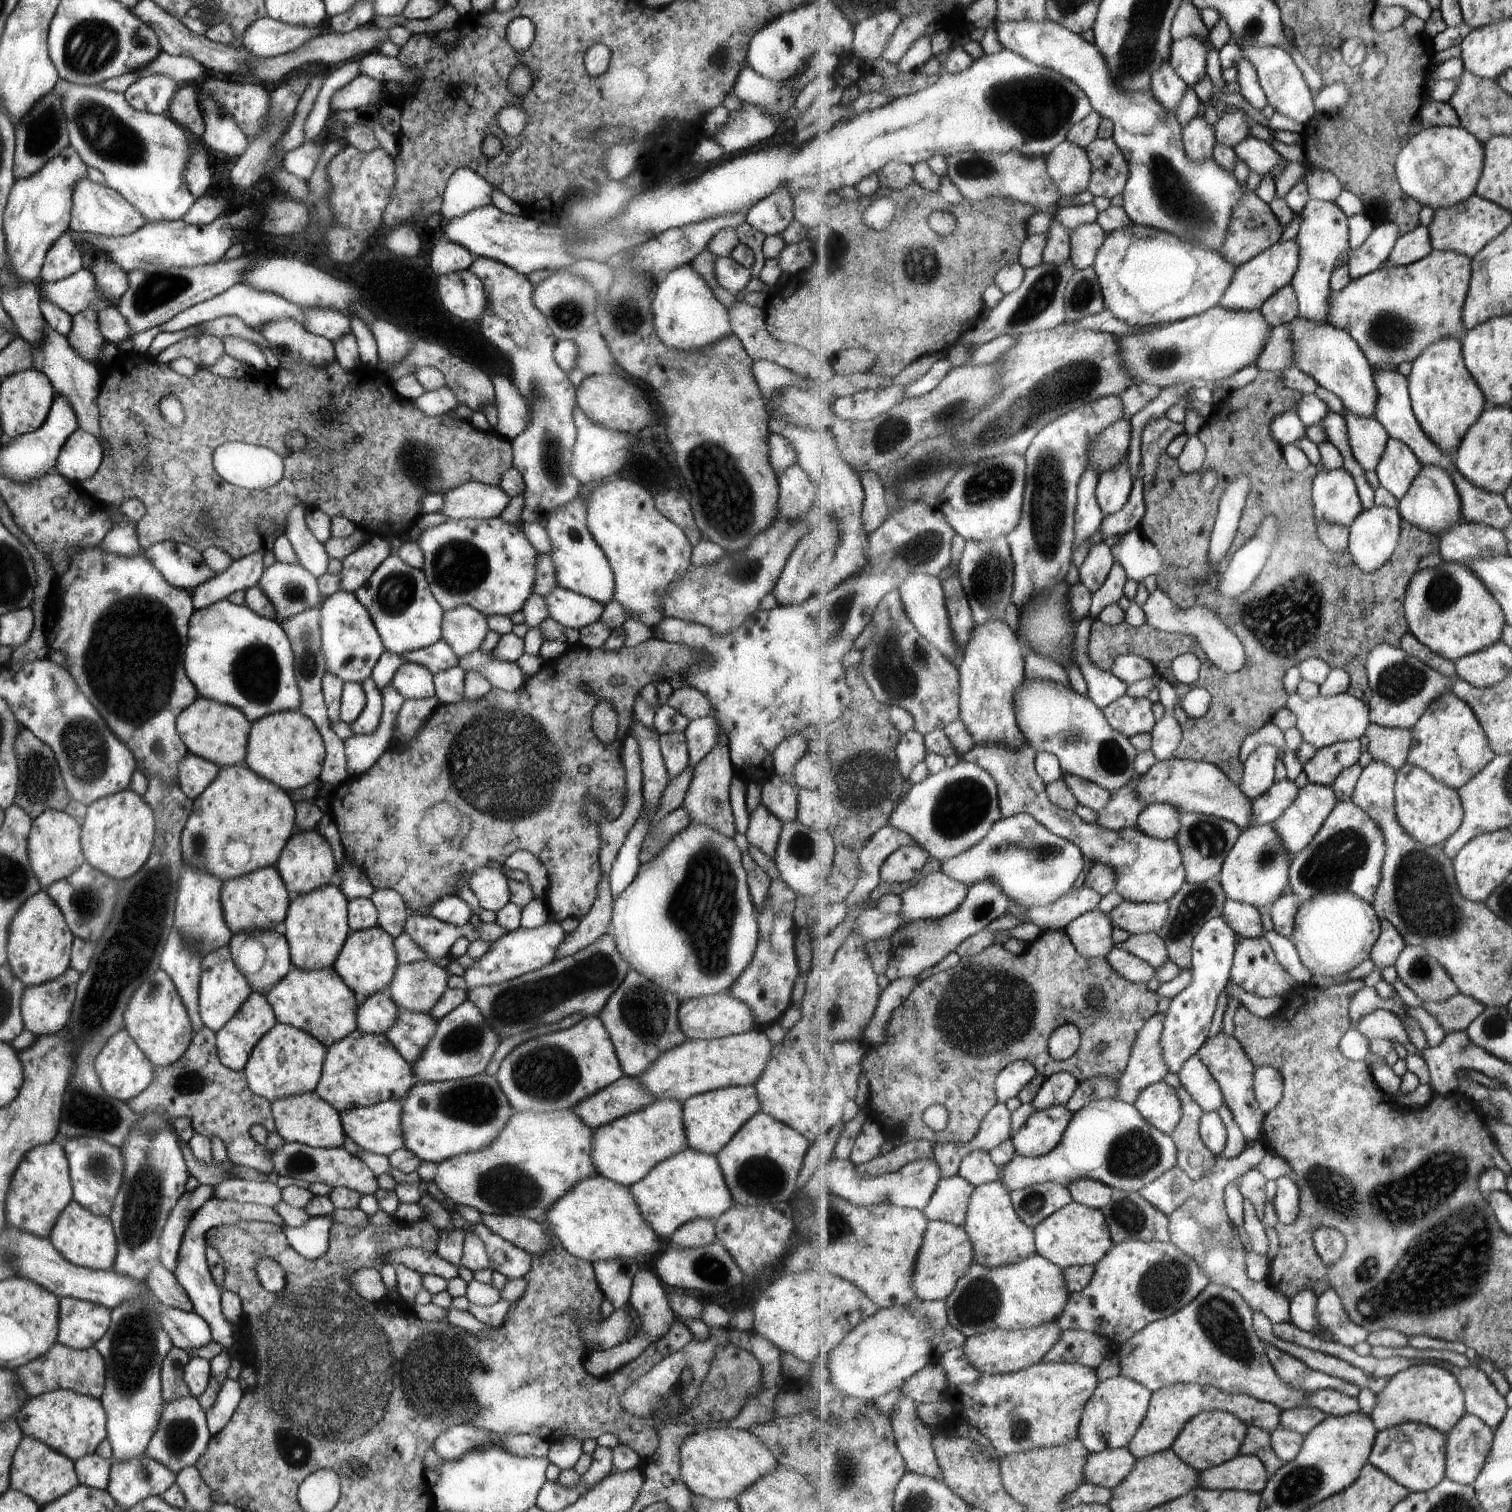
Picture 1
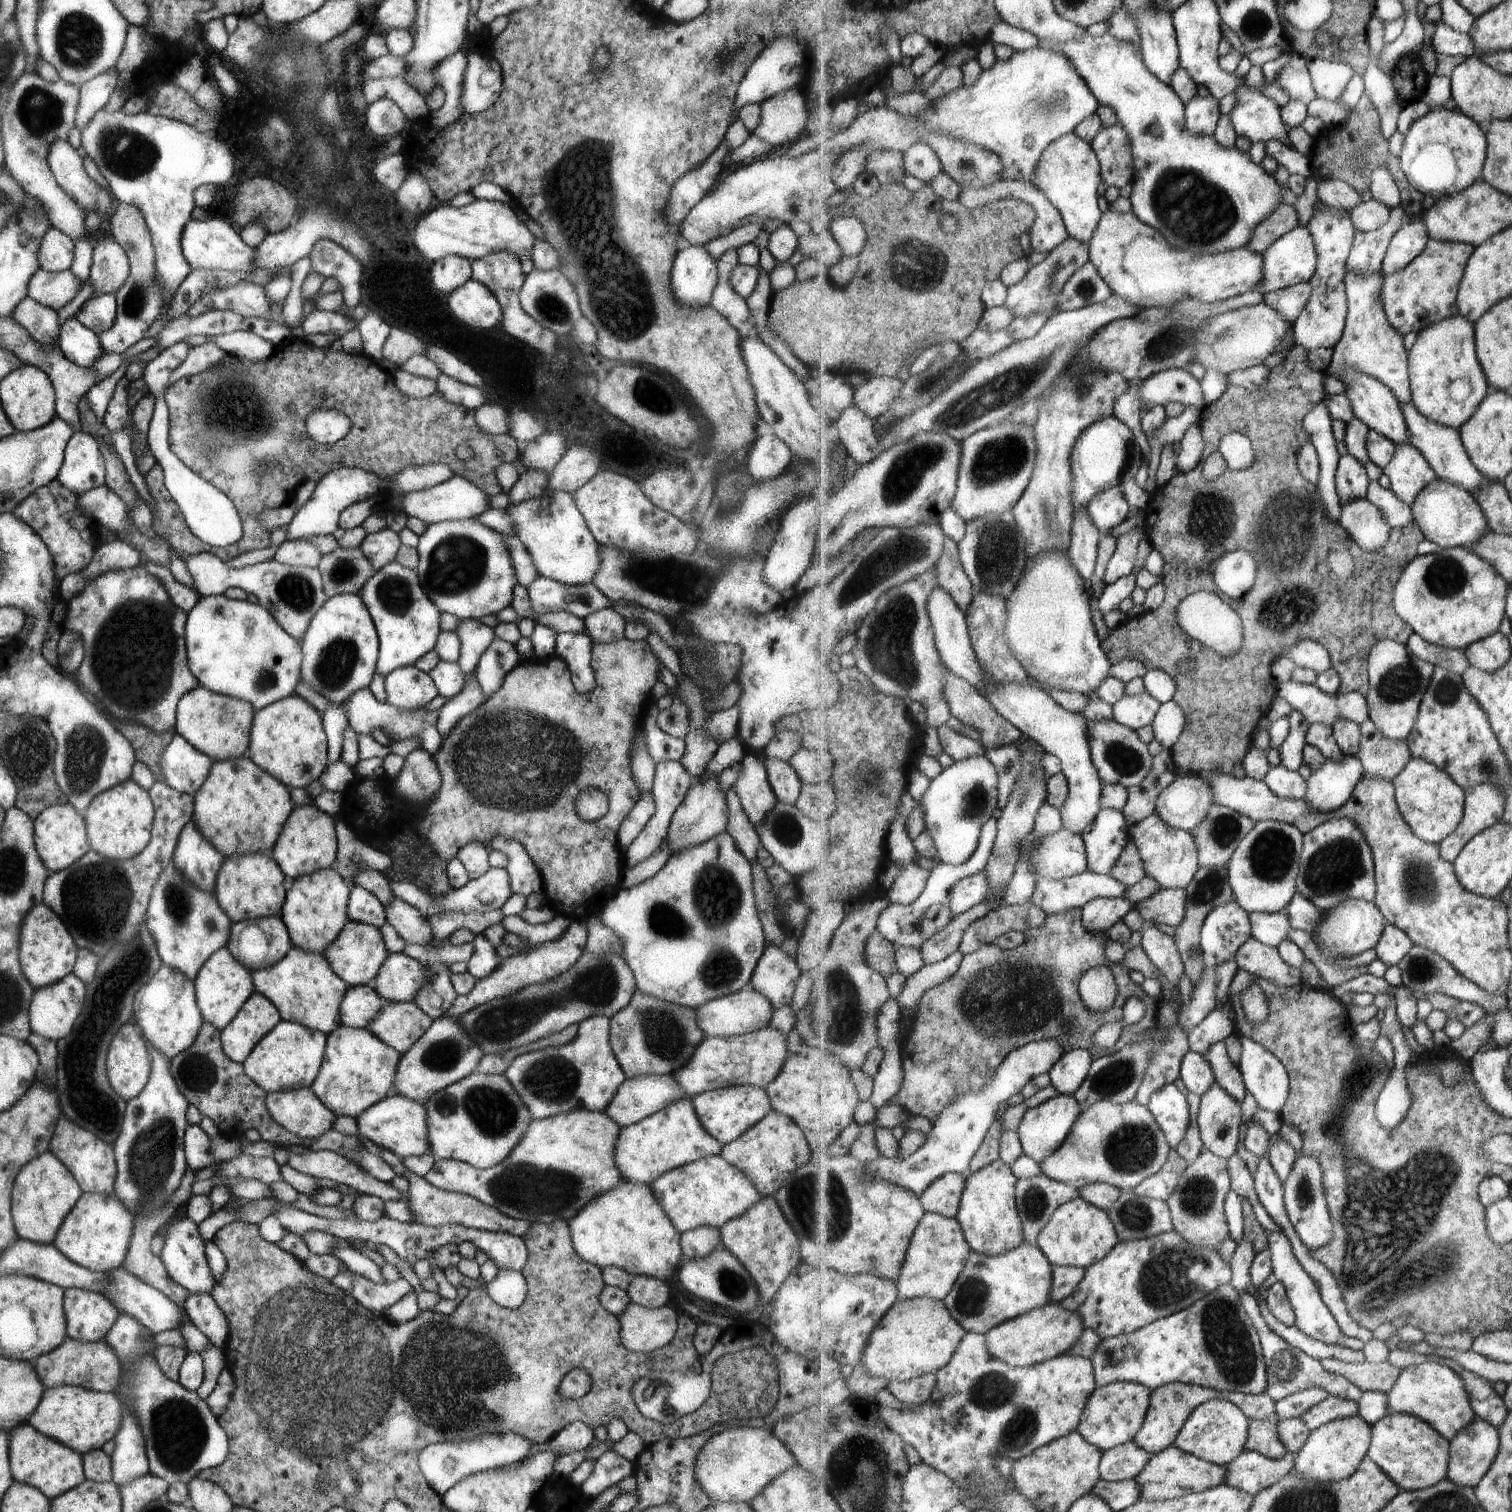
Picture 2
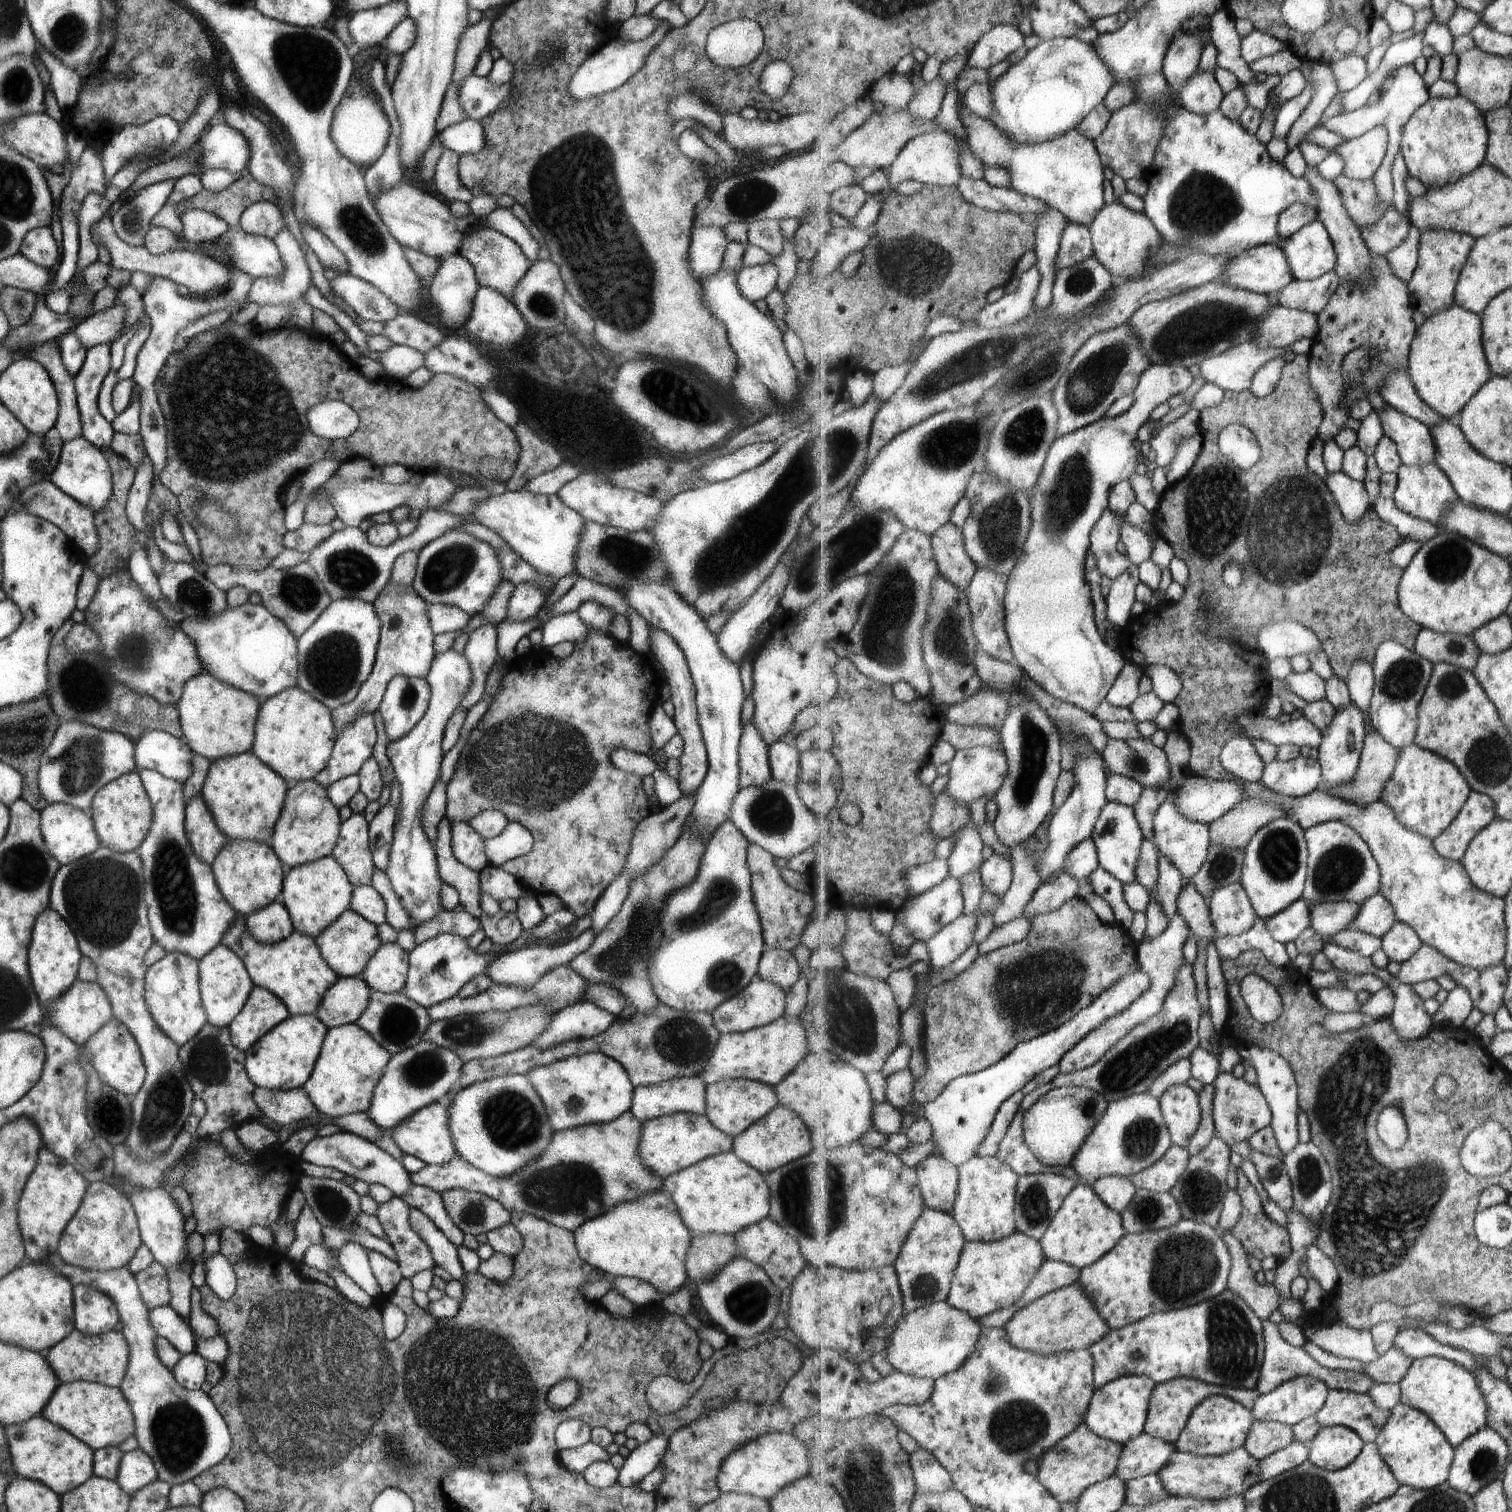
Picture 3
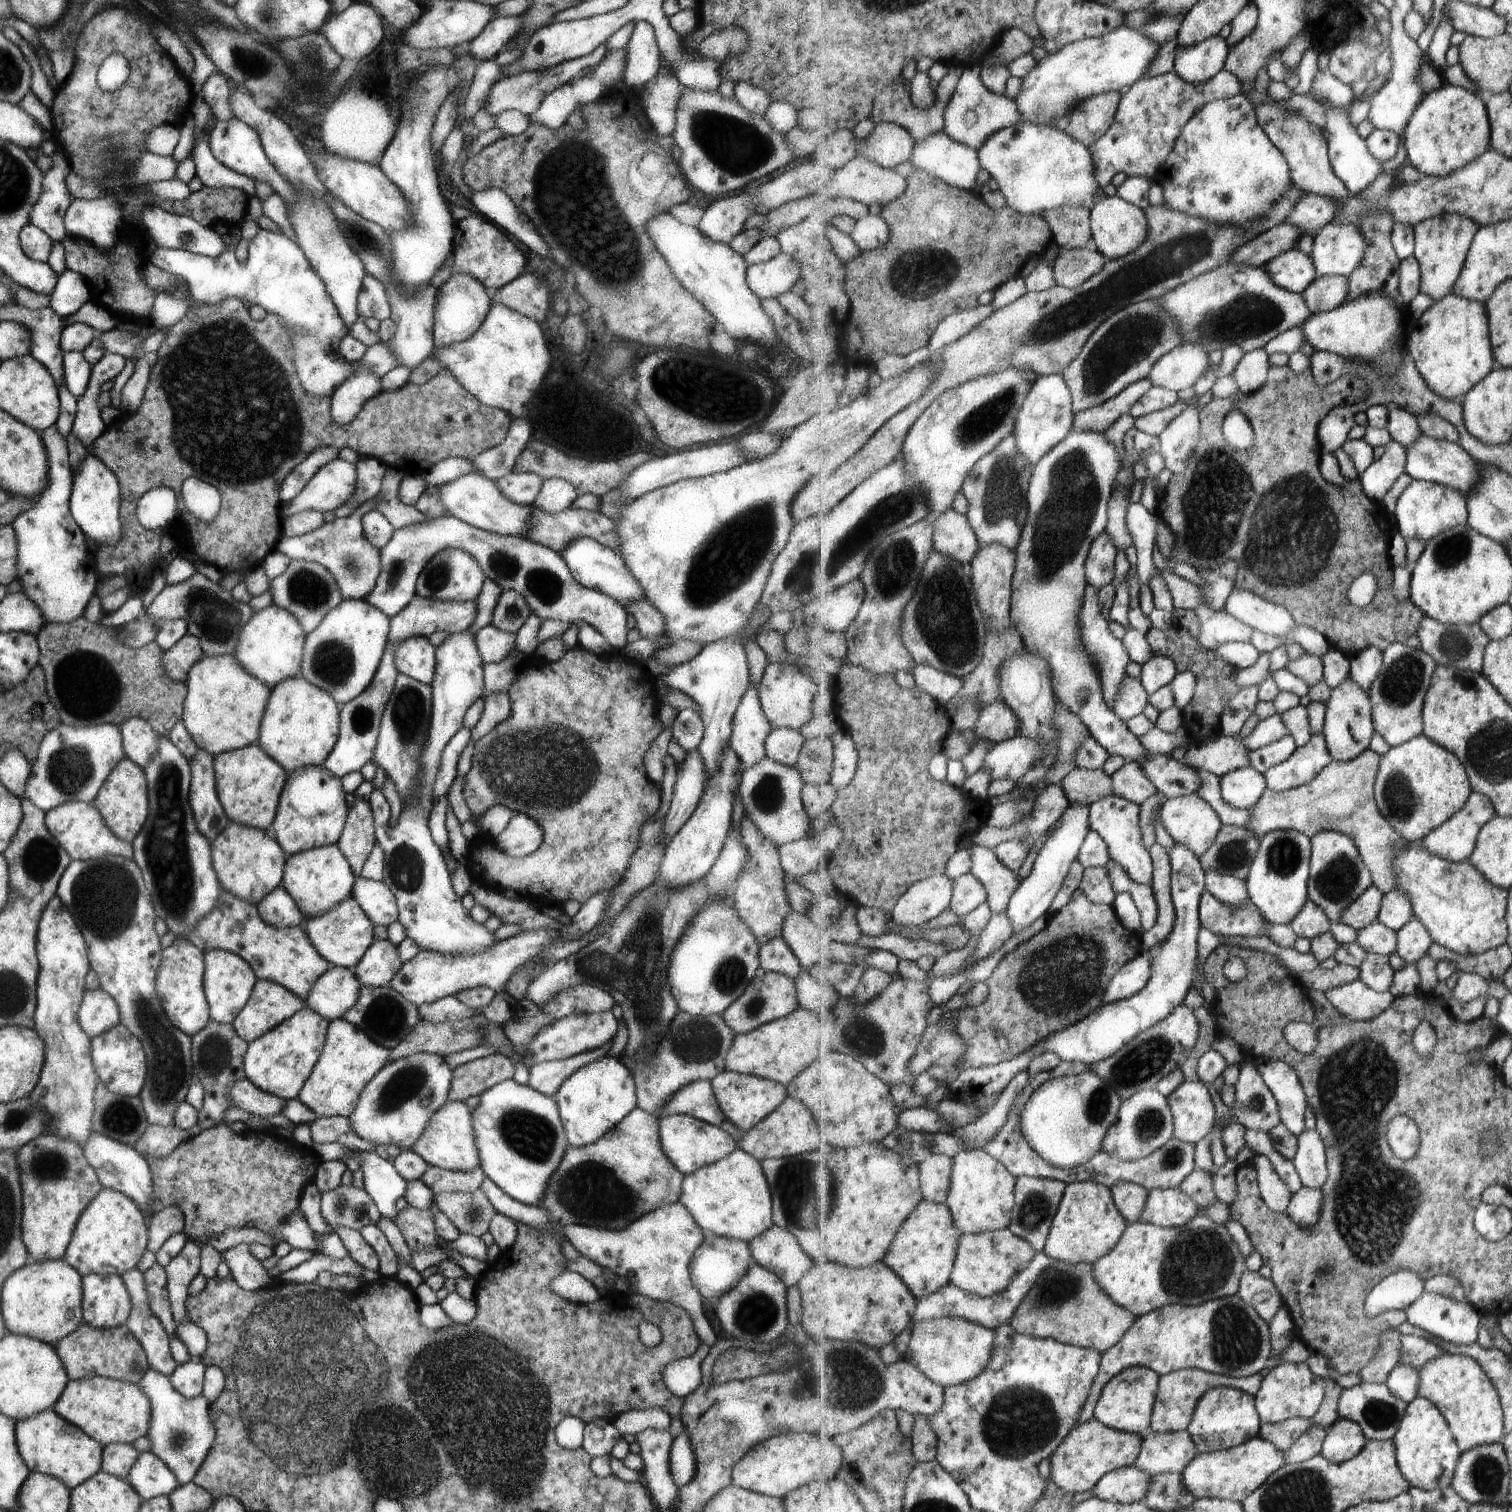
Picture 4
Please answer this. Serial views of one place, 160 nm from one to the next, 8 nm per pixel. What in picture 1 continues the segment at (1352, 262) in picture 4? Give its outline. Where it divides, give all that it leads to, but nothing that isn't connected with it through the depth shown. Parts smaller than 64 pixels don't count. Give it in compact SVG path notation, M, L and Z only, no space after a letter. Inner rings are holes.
M1296 239L1281 241L1257 256L1254 260L1243 264L1233 276L1233 284L1225 292L1218 306L1228 310L1261 310L1278 291L1293 284L1295 274L1301 264L1301 252Z

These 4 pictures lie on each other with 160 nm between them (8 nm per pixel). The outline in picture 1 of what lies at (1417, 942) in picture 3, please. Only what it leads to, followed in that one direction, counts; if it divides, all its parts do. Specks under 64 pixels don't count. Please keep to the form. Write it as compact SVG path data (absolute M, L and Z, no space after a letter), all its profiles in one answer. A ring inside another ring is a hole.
M1381 920L1381 925L1382 935L1375 944L1371 959L1376 967L1383 971L1395 967L1399 956L1408 945L1407 940L1401 936L1401 932L1389 920Z

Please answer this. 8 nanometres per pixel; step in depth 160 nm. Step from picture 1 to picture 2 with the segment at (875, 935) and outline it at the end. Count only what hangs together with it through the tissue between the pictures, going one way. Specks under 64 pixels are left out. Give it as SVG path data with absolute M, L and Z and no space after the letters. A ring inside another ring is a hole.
M991 818L982 828L982 838L974 855L963 864L950 865L941 863L935 868L931 868L928 883L921 893L921 896L911 904L898 905L892 903L878 920L878 931L890 940L897 947L915 947L921 949L925 941L934 935L940 928L943 928L951 919L954 918L950 909L950 892L957 881L969 875L983 873L984 868L989 862L995 839L998 835L998 820Z

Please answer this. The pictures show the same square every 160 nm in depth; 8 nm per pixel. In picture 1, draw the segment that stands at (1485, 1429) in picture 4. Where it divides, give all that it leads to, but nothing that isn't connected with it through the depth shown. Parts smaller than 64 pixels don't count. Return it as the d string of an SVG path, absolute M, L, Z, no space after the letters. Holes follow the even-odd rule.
M1418 1362L1397 1376L1393 1376L1378 1398L1377 1406L1370 1416L1378 1431L1415 1422L1431 1426L1448 1436L1468 1415L1464 1389L1458 1378L1436 1362Z

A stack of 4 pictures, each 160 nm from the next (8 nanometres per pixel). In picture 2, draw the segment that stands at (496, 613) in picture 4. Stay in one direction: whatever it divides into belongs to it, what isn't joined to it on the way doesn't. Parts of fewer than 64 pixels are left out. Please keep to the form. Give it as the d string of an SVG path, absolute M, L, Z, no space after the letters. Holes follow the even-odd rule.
M540 575L525 588L529 608L535 616L565 611L577 618L610 607L610 601L591 584L563 585Z

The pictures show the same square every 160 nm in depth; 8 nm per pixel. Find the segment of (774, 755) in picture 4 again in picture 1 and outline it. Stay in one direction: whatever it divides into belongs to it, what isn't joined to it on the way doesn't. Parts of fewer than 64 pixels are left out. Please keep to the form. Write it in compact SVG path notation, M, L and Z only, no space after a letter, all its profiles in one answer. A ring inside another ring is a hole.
M772 773L760 786L760 804L781 823L791 822L796 820L798 789L794 784L789 784Z

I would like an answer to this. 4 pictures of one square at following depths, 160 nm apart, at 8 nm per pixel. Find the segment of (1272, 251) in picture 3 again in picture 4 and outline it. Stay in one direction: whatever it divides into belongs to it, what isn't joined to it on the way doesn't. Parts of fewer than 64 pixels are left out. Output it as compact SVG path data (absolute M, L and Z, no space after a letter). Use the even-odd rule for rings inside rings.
M1296 249L1279 254L1263 268L1275 284L1299 294L1305 293L1319 278L1310 254Z

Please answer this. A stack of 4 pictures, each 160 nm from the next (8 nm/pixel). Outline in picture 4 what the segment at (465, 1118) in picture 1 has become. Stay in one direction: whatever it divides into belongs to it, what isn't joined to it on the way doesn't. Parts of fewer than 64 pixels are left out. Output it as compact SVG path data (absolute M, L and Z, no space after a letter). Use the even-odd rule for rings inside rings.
M512 1079L497 1082L478 1096L479 1104L471 1109L471 1126L484 1177L509 1198L540 1208L545 1184L568 1146L557 1102Z

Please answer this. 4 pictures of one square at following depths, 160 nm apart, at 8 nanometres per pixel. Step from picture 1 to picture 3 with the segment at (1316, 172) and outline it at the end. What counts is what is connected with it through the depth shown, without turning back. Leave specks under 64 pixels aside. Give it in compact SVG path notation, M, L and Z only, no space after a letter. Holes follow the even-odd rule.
M1339 176L1334 181L1341 192L1343 206L1349 210L1353 221L1361 230L1371 230L1377 222L1387 216L1389 210L1379 200L1372 179L1363 182L1363 180Z

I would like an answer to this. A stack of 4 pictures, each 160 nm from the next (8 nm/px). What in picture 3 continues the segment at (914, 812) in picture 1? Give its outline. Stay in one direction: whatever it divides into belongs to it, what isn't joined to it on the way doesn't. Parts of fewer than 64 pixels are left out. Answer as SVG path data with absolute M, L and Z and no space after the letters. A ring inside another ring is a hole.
M977 746L974 748L961 748L957 750L955 758L951 764L949 780L946 784L946 792L951 794L951 798L963 806L963 808L972 809L972 805L985 798L985 796L997 795L1003 784L1006 783L1009 772L1009 762L1005 750ZM971 824L961 828L955 834L951 834L957 838L957 846L953 848L953 854L949 858L949 866L951 866L951 877L961 879L962 876L971 872L978 872L981 875L983 868L983 840L979 836L979 832Z

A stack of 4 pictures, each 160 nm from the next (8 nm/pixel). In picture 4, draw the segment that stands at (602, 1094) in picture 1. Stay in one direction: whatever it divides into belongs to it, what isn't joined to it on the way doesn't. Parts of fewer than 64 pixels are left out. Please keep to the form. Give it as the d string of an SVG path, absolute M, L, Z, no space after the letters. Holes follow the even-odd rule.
M697 1080L673 1092L663 1108L659 1108L657 1118L667 1114L685 1114L702 1122L717 1126L727 1132L735 1142L745 1134L745 1130L731 1124L721 1111L715 1098L711 1084L707 1080Z

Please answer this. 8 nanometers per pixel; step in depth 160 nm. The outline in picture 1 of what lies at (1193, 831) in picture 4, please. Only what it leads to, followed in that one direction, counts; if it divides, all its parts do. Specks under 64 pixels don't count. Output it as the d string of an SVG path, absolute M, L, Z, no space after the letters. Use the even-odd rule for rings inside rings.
M1025 742L1021 750L1013 750L1009 746L999 744L977 745L974 750L967 752L963 759L979 764L995 778L999 784L999 808L1003 819L1017 814L1031 814L1035 820L1045 824L1056 836L1075 842L1087 862L1105 864L1115 870L1117 890L1128 902L1170 902L1187 882L1187 868L1181 853L1181 846L1176 839L1159 840L1139 832L1139 828L1123 828L1111 831L1095 828L1076 814L1075 811L1065 811L1051 803L1046 794L1046 783L1036 770L1035 748Z

